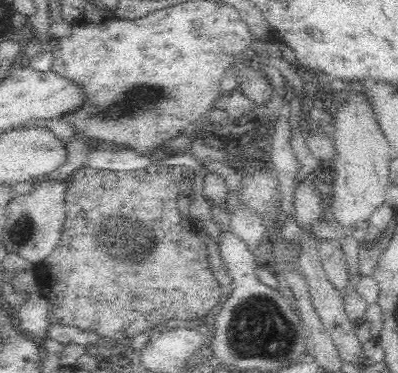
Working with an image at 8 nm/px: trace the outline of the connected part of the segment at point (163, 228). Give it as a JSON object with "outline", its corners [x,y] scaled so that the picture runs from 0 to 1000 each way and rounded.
{"outline":[[[219,442],[191,453],[166,480],[163,528],[163,595],[156,611],[153,638],[143,665],[113,694],[108,705],[88,716],[90,759],[98,764],[101,786],[118,802],[126,866],[206,879],[219,890],[239,890],[249,906],[296,912],[334,906],[372,882],[379,882],[405,861],[427,855],[457,855],[470,866],[480,855],[500,855],[530,839],[553,820],[568,780],[550,769],[550,759],[530,735],[520,702],[518,657],[500,643],[492,609],[477,590],[460,592],[450,579],[450,550],[442,528],[450,528],[450,493],[462,445],[369,445],[339,458],[274,458],[261,453],[234,453]]]}

